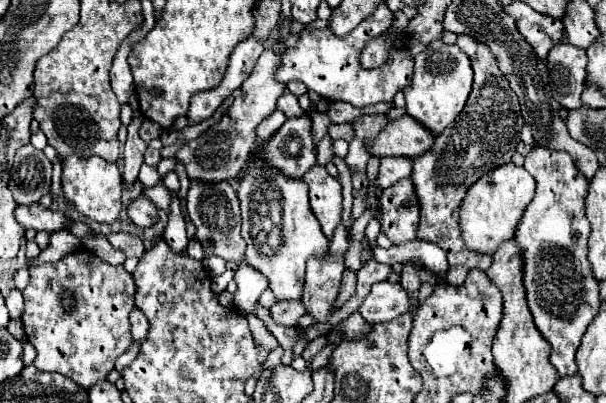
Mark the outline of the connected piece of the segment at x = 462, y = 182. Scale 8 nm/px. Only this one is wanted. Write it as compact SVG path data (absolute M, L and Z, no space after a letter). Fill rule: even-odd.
M457 36L457 46L467 54L471 60L471 68L475 72L473 90L469 100L457 120L435 138L433 148L417 158L413 158L413 188L417 188L417 202L421 202L421 222L417 230L419 240L429 240L447 252L449 272L441 276L443 282L461 286L469 274L469 270L479 268L487 270L491 266L491 256L469 250L461 240L459 230L459 206L469 190L483 174L511 162L515 154L515 146L521 140L523 116L521 106L511 92L509 82L503 78L501 70L489 48L479 44L469 36ZM489 112L489 116L487 116Z

